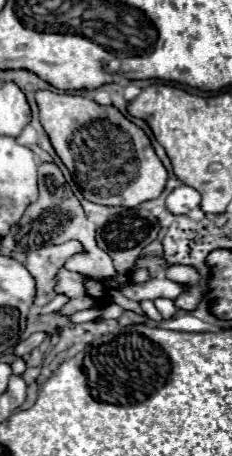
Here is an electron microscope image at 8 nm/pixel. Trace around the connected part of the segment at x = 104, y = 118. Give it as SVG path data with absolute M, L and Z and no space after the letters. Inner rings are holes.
M38 91L36 103L58 157L70 169L82 195L100 205L136 207L156 199L166 187L166 169L142 127L126 119L114 105L98 105L84 95ZM76 135L84 137L76 141Z

